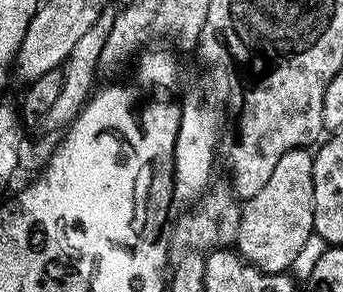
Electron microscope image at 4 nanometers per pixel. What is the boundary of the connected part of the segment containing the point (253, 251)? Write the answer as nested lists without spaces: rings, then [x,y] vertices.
[[[311,149],[291,150],[278,160],[270,180],[266,180],[265,186],[250,196],[241,205],[240,223],[238,224],[238,236],[234,243],[234,249],[241,258],[250,266],[257,266],[264,274],[283,274],[291,271],[294,259],[298,252],[306,245],[306,240],[314,233],[314,154]]]

